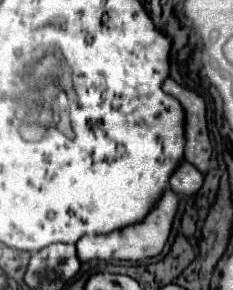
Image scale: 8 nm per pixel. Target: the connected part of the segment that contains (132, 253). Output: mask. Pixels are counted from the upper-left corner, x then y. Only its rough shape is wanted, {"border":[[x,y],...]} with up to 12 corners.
{"border":[[166,191],[144,225],[84,237],[80,263],[139,262],[162,253],[178,211]]}

